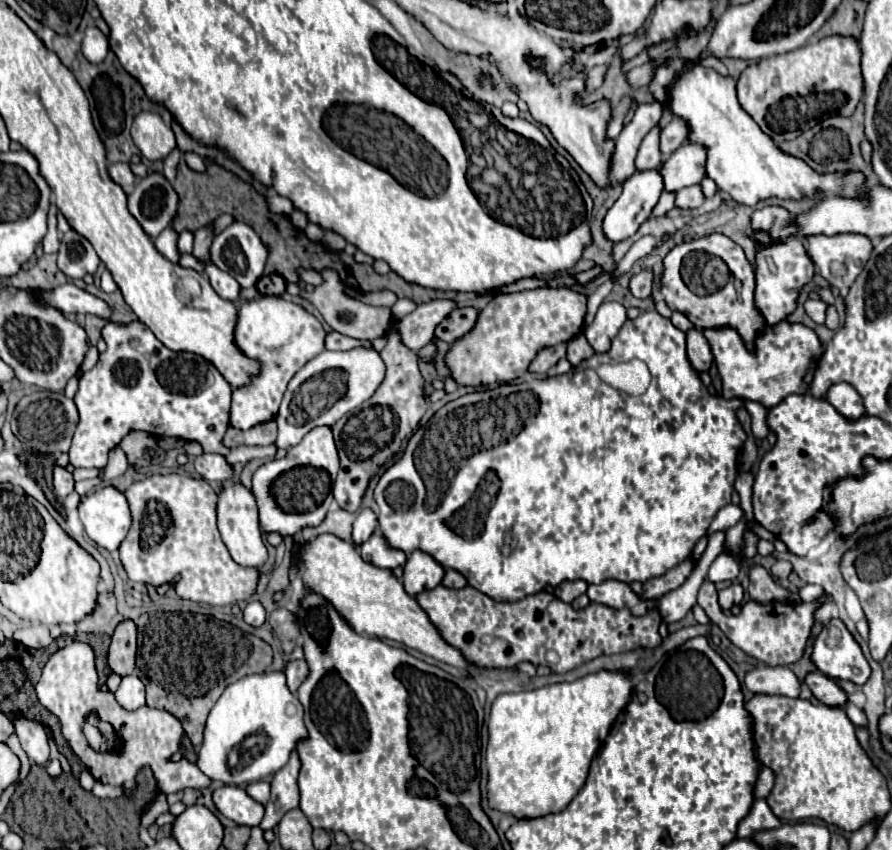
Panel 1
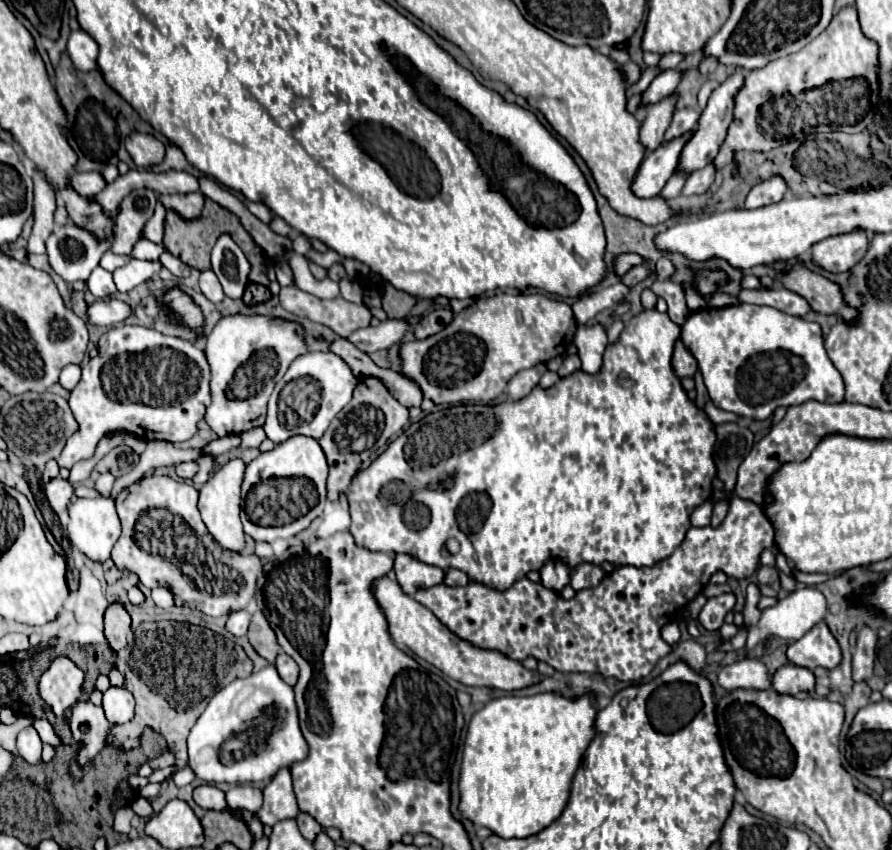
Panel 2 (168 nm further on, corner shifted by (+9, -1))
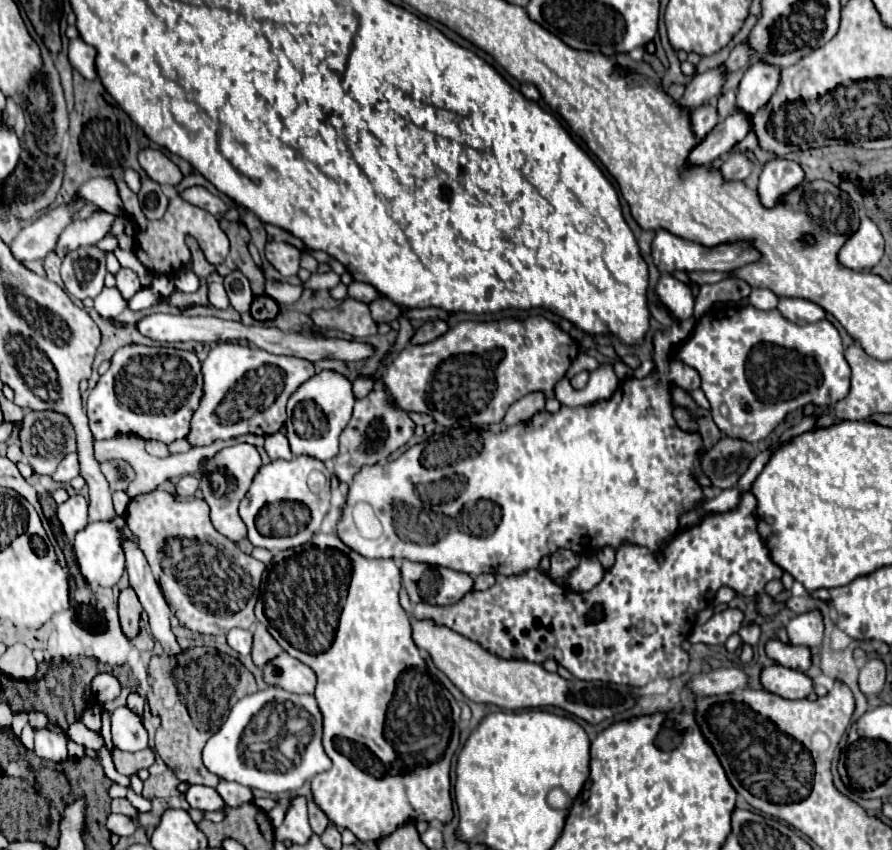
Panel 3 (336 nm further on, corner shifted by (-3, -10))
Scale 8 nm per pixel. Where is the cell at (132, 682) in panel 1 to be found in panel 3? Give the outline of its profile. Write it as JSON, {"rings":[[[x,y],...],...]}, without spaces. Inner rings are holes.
{"rings":[[[118,707],[112,713],[112,743],[122,751],[140,751],[148,747],[148,731],[140,715],[128,707]]]}

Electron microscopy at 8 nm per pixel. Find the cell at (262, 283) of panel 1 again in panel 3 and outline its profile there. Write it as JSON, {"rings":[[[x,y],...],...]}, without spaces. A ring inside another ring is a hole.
{"rings":[[[268,295],[256,297],[252,303],[252,309],[250,309],[250,313],[256,321],[272,321],[278,315],[278,311],[280,311],[278,303]]]}

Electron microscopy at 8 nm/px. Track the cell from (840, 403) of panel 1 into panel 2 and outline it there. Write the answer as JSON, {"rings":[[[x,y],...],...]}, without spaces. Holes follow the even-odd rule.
{"rings":[[[756,304],[702,308],[688,314],[680,340],[696,358],[698,370],[702,372],[708,396],[714,406],[734,412],[740,418],[766,420],[778,406],[794,406],[808,400],[830,404],[844,400],[844,380],[824,350],[822,330],[816,322],[808,322],[804,318],[784,314],[776,308]]]}

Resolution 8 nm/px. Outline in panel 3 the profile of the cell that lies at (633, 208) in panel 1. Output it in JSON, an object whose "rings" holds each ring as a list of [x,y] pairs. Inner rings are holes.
{"rings":[[[734,111],[732,115],[728,115],[690,151],[686,165],[700,167],[700,165],[708,165],[720,155],[726,155],[750,131],[748,119],[750,115],[740,111]]]}

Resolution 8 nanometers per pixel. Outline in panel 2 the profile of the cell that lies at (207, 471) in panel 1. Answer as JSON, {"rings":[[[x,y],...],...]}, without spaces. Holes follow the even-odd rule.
{"rings":[[[182,462],[176,466],[176,474],[184,480],[190,480],[194,474],[198,472],[198,464],[196,462]]]}

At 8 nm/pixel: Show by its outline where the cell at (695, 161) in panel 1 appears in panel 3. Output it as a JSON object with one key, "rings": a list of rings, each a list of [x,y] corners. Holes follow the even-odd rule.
{"rings":[[[762,61],[750,65],[736,91],[736,109],[750,115],[764,107],[772,93],[776,91],[778,79],[780,79],[778,67],[766,65]]]}

